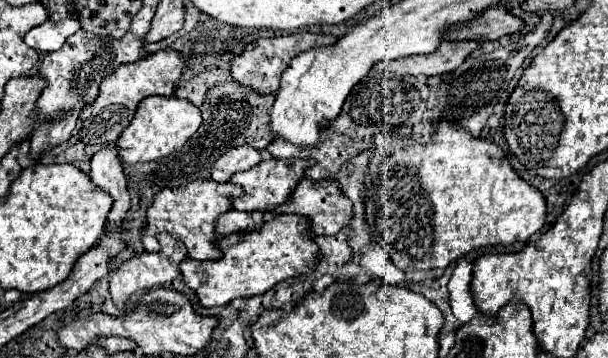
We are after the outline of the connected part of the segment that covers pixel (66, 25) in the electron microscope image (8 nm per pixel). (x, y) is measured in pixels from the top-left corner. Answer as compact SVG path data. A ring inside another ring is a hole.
M48 19L42 25L30 29L30 33L26 33L26 37L24 37L24 43L40 53L58 51L66 43L66 39L80 29L82 29L82 25L74 19L64 19L64 21Z

